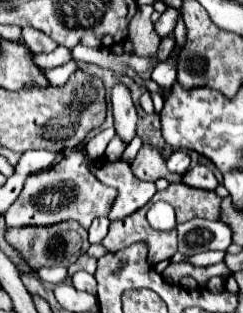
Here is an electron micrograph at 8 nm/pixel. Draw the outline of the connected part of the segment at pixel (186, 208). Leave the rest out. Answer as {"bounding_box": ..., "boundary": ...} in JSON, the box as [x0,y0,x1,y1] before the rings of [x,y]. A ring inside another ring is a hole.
{"bounding_box":[151,183,221,223],"boundary":[[[183,183],[169,185],[165,191],[159,191],[151,203],[157,199],[163,199],[173,205],[177,223],[185,223],[193,217],[203,217],[203,219],[219,219],[219,205],[221,199],[215,195],[215,191],[201,191],[187,187]]]}

